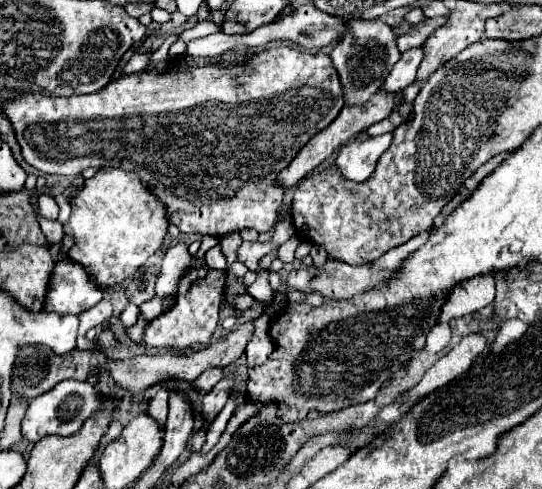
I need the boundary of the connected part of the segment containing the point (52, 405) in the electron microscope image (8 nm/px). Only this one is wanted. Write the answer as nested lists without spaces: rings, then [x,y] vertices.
[[[73,379],[61,381],[59,385],[55,385],[55,389],[43,393],[41,397],[29,403],[23,419],[23,437],[31,443],[37,443],[45,435],[63,435],[63,437],[73,435],[77,433],[77,417],[79,421],[89,419],[95,411],[99,411],[101,403],[103,403],[103,395],[97,393],[97,385],[87,381],[73,381]]]

